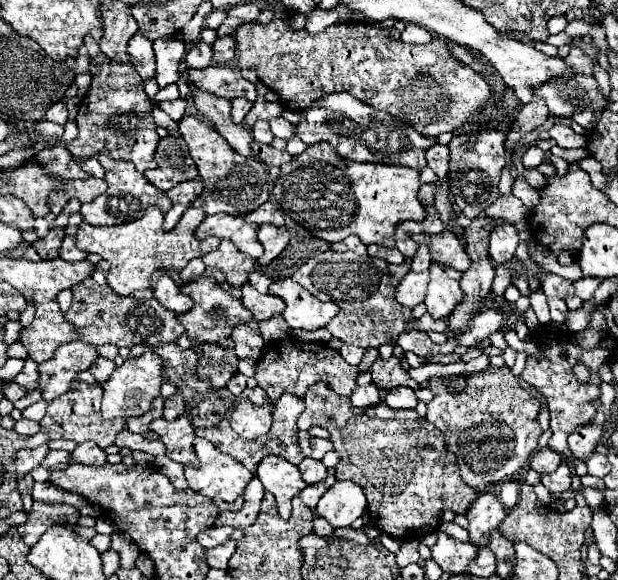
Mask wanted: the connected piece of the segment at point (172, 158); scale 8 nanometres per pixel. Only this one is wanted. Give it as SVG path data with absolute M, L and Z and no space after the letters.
M163 137L155 149L157 167L145 171L145 179L153 183L159 191L169 191L177 183L191 181L197 177L197 167L189 155L183 137Z

